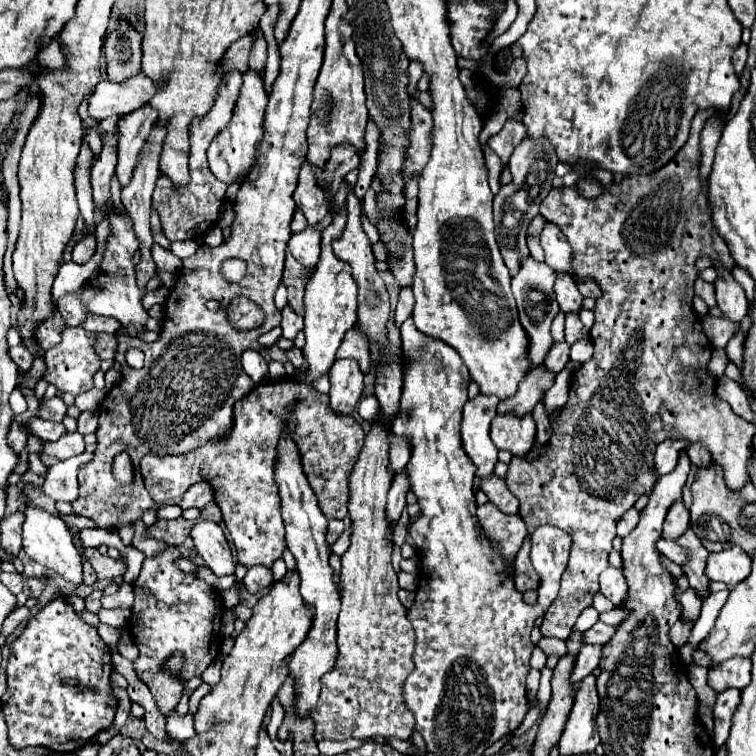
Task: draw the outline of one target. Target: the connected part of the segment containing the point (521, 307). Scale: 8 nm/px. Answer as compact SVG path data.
M522 271L516 277L512 277L512 293L516 297L518 303L518 311L520 311L520 321L530 337L530 359L532 359L532 367L538 367L538 363L544 361L546 353L552 347L552 335L550 335L550 323L554 319L554 315L558 313L558 301L554 297L552 291L554 285L554 275L552 271Z

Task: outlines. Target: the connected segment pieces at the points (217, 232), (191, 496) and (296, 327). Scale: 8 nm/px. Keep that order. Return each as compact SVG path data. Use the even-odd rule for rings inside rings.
M218 225L210 227L210 231L204 235L204 243L210 247L218 247L222 241L224 241L224 237L222 237L222 229Z
M198 483L194 487L190 487L184 497L176 499L176 505L180 505L182 509L188 509L188 507L196 507L196 509L202 509L206 503L212 503L214 501L214 491L208 483Z
M286 305L284 311L282 311L282 323L280 323L280 327L282 327L282 337L294 341L296 335L298 335L298 333L302 331L302 327L304 327L304 319L302 319L300 315L296 315L290 305Z

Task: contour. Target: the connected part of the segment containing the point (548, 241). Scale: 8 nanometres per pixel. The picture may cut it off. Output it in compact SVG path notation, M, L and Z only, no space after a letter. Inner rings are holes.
M546 221L544 229L540 233L540 245L542 245L544 253L546 253L546 265L550 265L556 271L572 273L570 245L568 245L566 237L562 235L562 231L558 231L558 227L554 227L554 223Z

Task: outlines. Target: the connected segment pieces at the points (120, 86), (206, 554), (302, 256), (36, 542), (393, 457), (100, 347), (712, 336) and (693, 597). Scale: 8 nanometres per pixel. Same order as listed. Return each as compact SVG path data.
M136 75L124 83L100 81L88 99L88 113L94 121L126 115L144 105L154 91L156 87L146 75Z
M200 521L194 525L190 535L194 539L196 551L202 555L204 563L214 571L214 575L218 575L218 577L234 575L236 563L232 559L228 539L218 523Z
M328 213L318 227L306 227L300 233L294 233L288 241L288 249L304 267L314 267L320 259L320 231L332 222L332 213Z
M26 507L26 521L22 525L22 539L24 539L24 551L30 559L38 561L40 565L56 571L60 577L74 585L84 585L84 573L82 573L82 559L78 555L78 549L72 541L72 535L66 527L66 523L60 517L54 517L42 509Z
M392 432L388 433L388 437L390 437L390 465L388 467L390 467L390 473L396 477L410 459L410 447L404 439L396 437Z
M98 335L98 343L96 343L96 353L100 355L100 359L114 359L116 357L116 335Z
M706 315L702 319L702 329L704 329L706 337L712 341L714 347L724 349L728 339L738 331L738 325L736 323L732 325L732 321L728 321L728 319L718 319L718 317Z
M678 585L674 589L674 595L678 597L678 603L682 605L682 621L694 625L696 619L700 617L702 597L696 595L696 591L692 587L688 587L688 591L682 591L682 589L678 589Z

